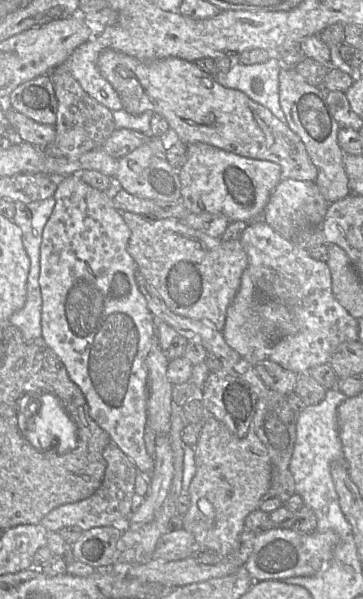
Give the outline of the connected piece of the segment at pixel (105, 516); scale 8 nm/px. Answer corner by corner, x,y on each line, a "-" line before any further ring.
113,442
106,446
103,457
107,462
107,467
99,489
84,500
61,505
46,514
41,519
40,524
48,531
58,532
68,526
78,526
83,531
94,527
127,526
127,520
138,501
135,493
135,480
138,469
135,463

